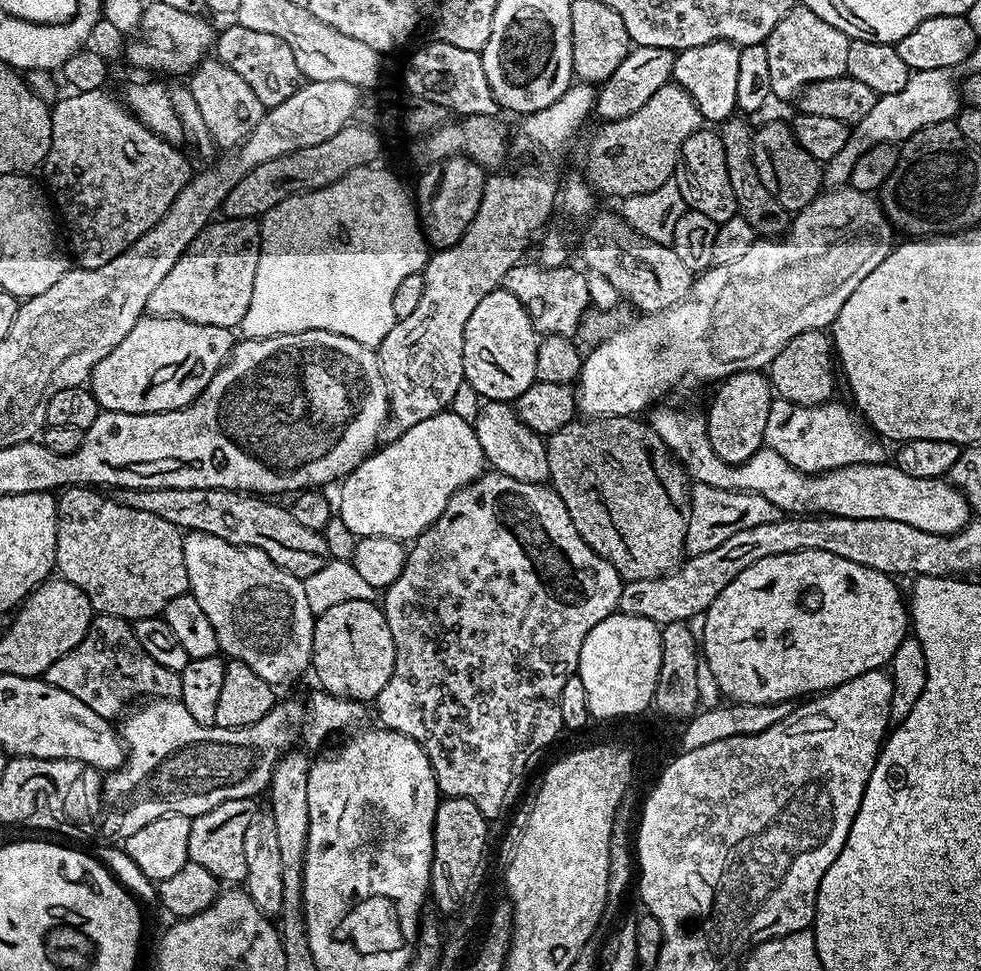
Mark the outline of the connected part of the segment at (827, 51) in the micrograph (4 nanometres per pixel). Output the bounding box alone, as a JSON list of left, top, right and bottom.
[763,6,849,101]

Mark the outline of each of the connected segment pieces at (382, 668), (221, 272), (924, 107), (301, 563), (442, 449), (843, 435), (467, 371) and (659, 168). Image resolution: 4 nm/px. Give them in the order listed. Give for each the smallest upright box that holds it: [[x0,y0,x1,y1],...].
[[310,600,395,701],[147,219,260,329],[822,68,962,186],[115,488,330,578],[338,410,486,542],[765,399,886,474],[462,288,540,402],[586,82,702,198]]

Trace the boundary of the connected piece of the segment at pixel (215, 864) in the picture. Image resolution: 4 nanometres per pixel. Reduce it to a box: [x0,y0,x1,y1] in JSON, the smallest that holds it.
[188,799,258,885]

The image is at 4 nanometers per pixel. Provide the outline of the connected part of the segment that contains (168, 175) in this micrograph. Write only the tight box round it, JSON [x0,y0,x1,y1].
[42,90,194,268]

